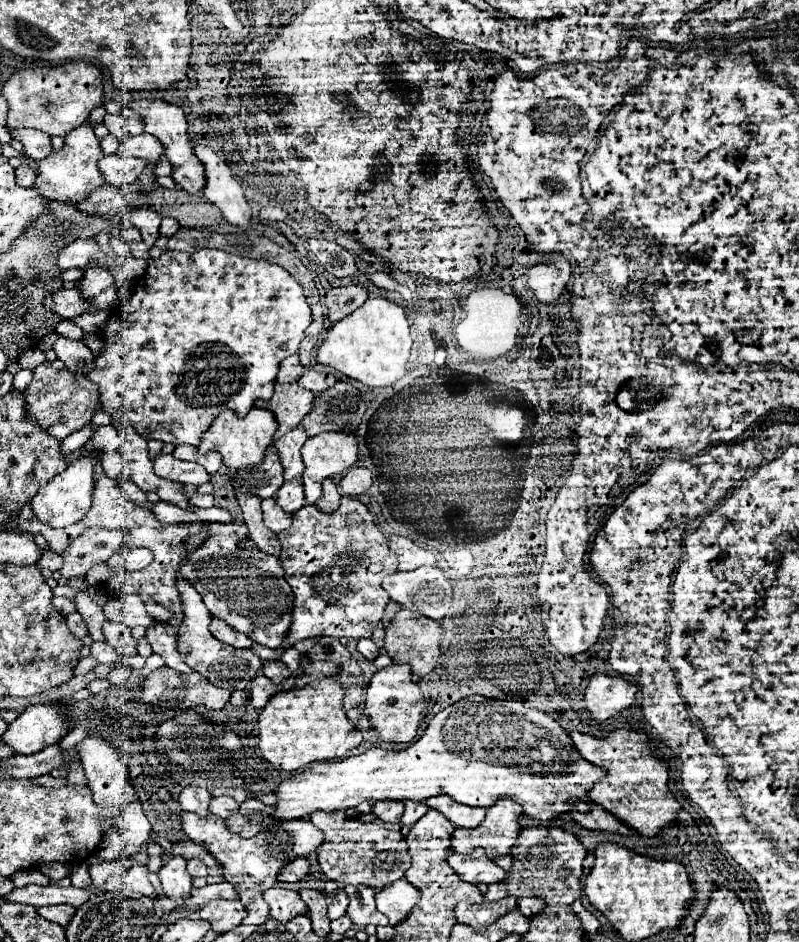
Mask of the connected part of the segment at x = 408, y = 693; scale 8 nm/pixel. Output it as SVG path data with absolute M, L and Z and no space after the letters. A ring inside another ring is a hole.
M392 664L388 668L378 670L366 690L364 700L364 712L372 720L372 728L378 732L378 736L386 742L412 742L424 710L424 696L420 686L412 680L412 672L408 664Z

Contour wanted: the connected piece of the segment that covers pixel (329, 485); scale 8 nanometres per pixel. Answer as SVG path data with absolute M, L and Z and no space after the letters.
M326 478L326 480L324 480L324 494L322 494L322 498L316 502L316 506L318 506L322 512L328 512L328 514L330 514L330 512L334 512L334 510L338 508L340 498L342 498L342 496L340 496L334 480Z

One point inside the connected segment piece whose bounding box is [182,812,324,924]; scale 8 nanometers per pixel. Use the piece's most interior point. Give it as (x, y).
(252, 864)

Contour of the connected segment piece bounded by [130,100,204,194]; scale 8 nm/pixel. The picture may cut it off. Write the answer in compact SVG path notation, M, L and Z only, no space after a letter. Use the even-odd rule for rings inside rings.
M136 100L130 102L130 108L136 110L136 114L140 114L146 122L146 132L160 138L164 144L164 154L172 164L172 178L174 182L184 188L190 194L202 194L204 188L204 168L200 164L200 160L194 156L192 152L192 144L188 138L188 124L186 124L186 114L180 106L172 106L170 102L164 100Z

